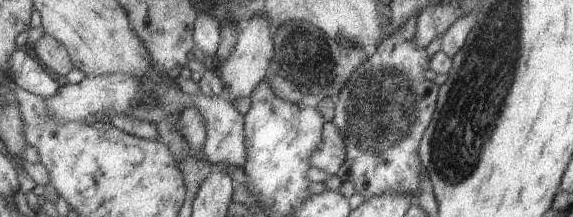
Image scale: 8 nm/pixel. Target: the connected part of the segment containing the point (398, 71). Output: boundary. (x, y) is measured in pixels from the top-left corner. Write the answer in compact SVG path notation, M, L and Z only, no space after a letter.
M417 16L411 17L378 46L376 53L369 56L369 60L352 74L350 81L335 99L335 116L332 121L346 144L345 162L335 176L342 183L354 183L356 192L362 194L365 200L383 193L406 191L416 201L419 176L425 171L419 158L419 147L434 117L439 86L436 81L424 78L424 72L429 68L429 58L426 50L419 48L413 40Z

